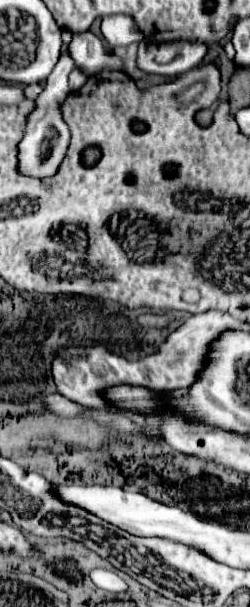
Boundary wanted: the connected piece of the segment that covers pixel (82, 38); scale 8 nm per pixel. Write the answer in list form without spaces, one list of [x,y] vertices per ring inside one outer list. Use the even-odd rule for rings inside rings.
[[[80,32],[72,36],[70,56],[89,76],[96,75],[107,68],[122,70],[122,60],[118,56],[112,56],[108,50],[104,50],[100,38],[94,36],[92,32]]]

